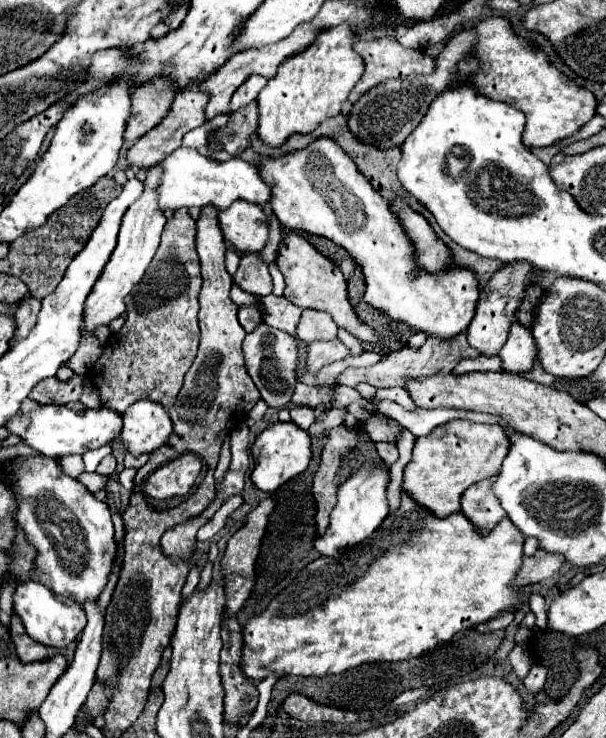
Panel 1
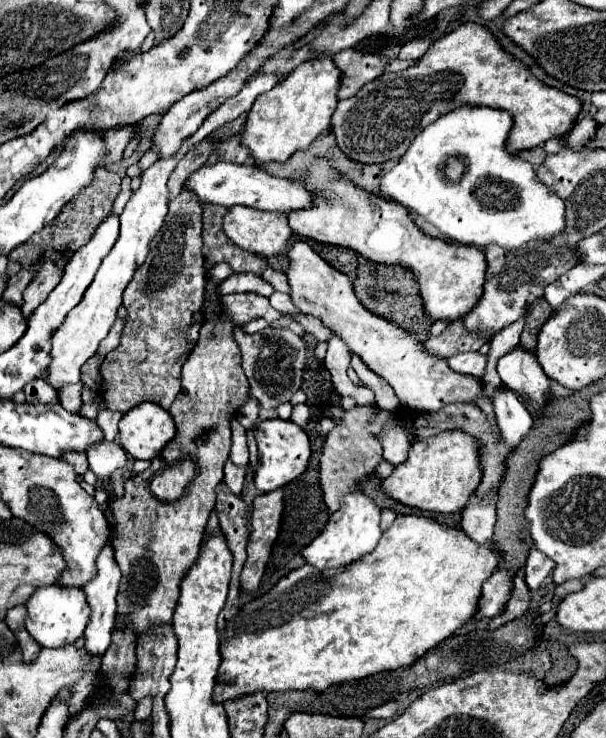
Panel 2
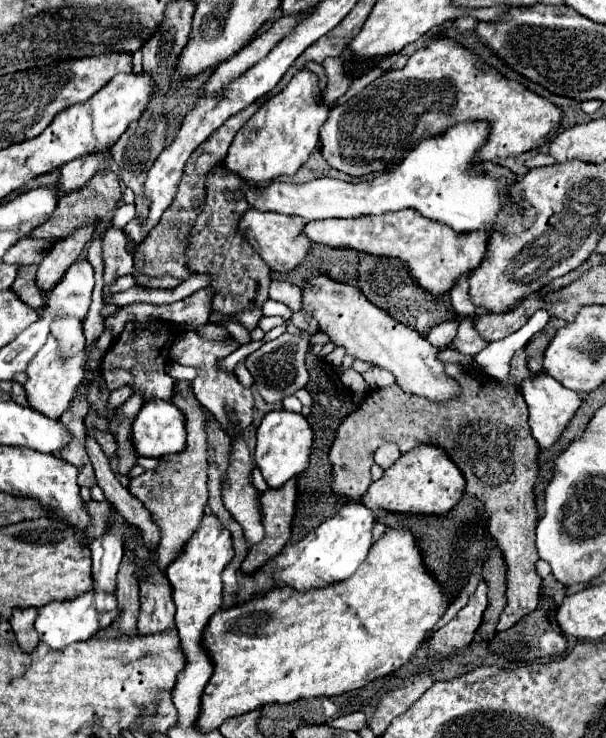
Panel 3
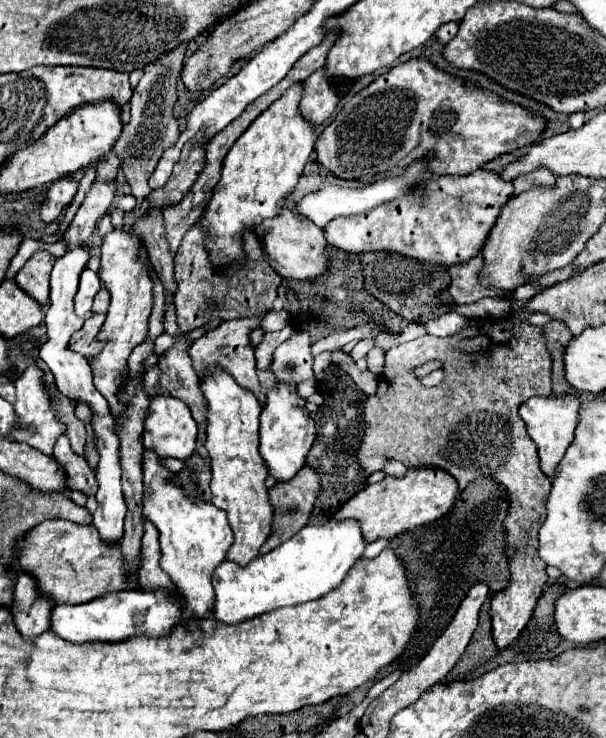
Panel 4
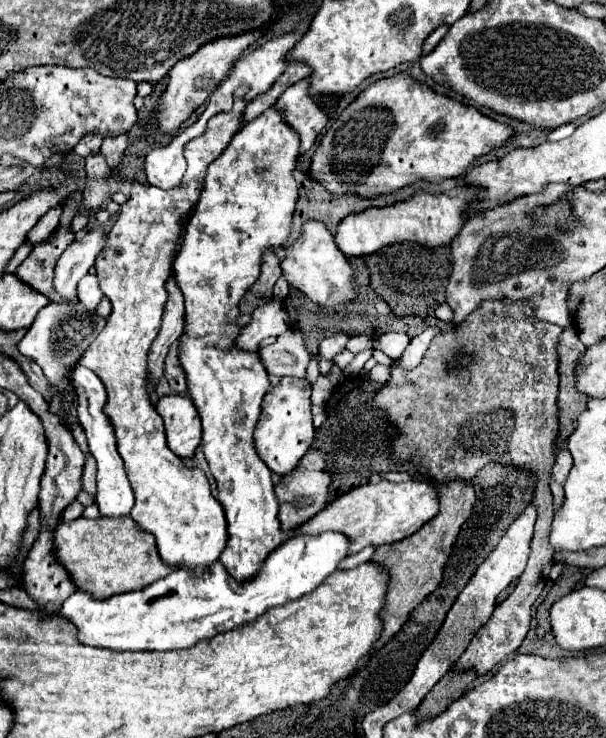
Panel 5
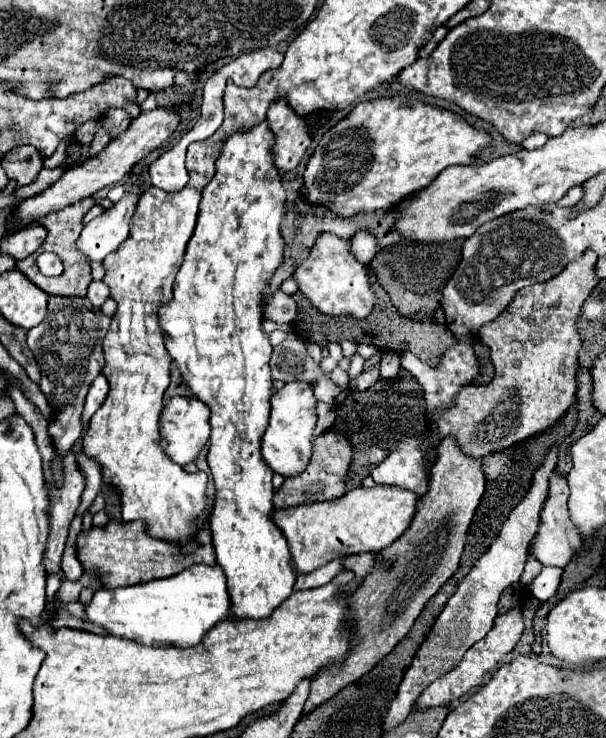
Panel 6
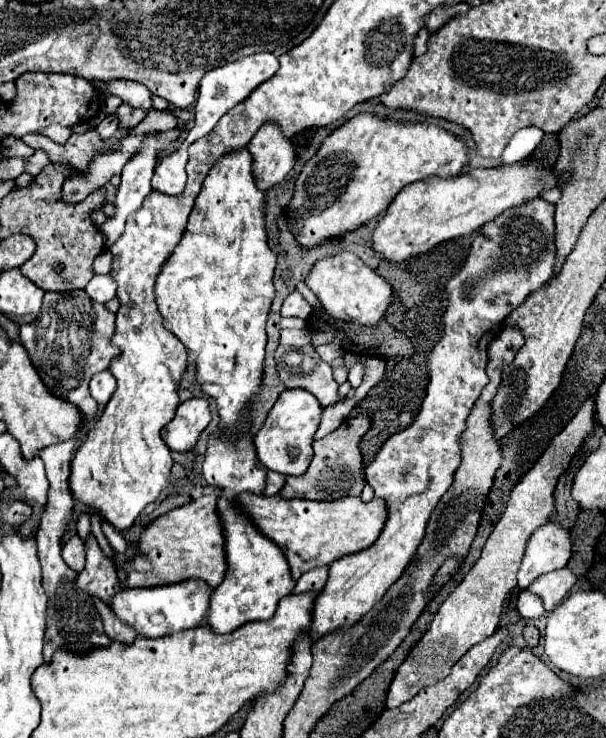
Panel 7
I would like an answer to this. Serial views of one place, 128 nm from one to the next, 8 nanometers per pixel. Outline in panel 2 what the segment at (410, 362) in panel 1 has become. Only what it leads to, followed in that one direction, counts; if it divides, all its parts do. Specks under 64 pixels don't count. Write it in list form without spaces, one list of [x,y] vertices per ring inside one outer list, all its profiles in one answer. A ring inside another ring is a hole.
[[[454,320],[440,336],[436,338],[428,338],[424,342],[426,350],[440,356],[440,358],[450,358],[454,354],[460,352],[470,352],[470,350],[478,350],[482,344],[488,344],[490,340],[484,340],[480,336],[476,336],[476,332],[468,332],[464,328],[462,320]]]

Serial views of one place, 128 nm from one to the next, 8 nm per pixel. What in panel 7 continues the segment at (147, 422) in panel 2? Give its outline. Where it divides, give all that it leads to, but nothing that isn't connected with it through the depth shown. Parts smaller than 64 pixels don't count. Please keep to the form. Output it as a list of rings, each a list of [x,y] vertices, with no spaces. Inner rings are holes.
[[[192,398],[178,406],[176,416],[164,428],[164,442],[170,450],[186,452],[198,442],[200,432],[210,424],[210,406],[206,398]]]

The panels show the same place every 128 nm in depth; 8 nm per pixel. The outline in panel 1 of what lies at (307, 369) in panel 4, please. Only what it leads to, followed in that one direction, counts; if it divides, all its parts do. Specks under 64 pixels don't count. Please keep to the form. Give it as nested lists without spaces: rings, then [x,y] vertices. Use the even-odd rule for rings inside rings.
[[[260,324],[254,332],[250,332],[244,338],[242,344],[244,350],[244,362],[248,368],[248,376],[252,376],[252,382],[256,384],[256,388],[260,390],[260,398],[270,406],[270,408],[284,408],[294,392],[294,384],[296,384],[296,364],[298,364],[298,346],[296,346],[296,338],[270,328],[268,324]]]

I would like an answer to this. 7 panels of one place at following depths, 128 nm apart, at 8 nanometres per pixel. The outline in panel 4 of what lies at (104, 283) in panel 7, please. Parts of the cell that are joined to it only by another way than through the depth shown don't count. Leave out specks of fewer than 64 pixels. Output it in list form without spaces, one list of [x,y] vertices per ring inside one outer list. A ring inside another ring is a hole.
[[[82,272],[82,276],[80,276],[80,288],[78,288],[78,294],[74,298],[74,302],[76,302],[76,314],[78,316],[86,316],[86,312],[90,312],[94,296],[98,294],[100,288],[102,286],[100,286],[100,280],[98,280],[96,272]]]

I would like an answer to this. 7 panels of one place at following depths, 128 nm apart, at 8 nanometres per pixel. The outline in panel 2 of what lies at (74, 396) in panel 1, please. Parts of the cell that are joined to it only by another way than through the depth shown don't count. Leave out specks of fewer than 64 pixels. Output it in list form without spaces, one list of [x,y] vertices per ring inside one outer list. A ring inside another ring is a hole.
[[[32,380],[30,384],[24,386],[26,402],[28,404],[48,404],[48,402],[58,402],[56,390],[50,384],[44,384],[44,380]]]

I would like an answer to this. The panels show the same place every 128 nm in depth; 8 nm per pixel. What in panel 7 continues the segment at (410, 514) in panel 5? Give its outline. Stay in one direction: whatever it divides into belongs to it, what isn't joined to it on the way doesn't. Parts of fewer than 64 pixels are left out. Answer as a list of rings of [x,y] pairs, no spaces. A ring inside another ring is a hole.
[[[240,494],[234,498],[234,504],[244,512],[252,524],[284,552],[292,580],[298,580],[304,572],[312,568],[328,566],[330,562],[356,554],[380,536],[386,522],[386,504],[384,500],[370,500],[368,504],[360,498],[340,498],[332,502],[310,502],[310,500],[284,500],[276,496],[260,494]]]

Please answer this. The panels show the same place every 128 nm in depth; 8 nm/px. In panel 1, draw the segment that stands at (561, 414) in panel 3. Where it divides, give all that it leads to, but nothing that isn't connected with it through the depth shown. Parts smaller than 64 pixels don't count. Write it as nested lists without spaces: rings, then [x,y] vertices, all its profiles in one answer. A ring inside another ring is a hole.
[[[514,322],[510,328],[506,346],[498,352],[498,358],[502,360],[504,372],[510,372],[510,374],[530,372],[536,360],[536,344],[534,344],[530,330]]]

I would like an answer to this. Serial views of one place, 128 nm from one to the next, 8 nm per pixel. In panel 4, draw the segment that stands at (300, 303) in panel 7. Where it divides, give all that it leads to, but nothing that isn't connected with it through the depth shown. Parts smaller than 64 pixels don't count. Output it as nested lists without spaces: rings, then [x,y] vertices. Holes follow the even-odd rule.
[[[252,316],[252,318],[238,318],[238,320],[228,320],[222,322],[218,328],[206,332],[202,338],[194,340],[192,346],[188,348],[188,354],[192,358],[192,366],[196,368],[198,374],[204,372],[204,368],[208,366],[222,366],[226,368],[238,384],[242,384],[244,388],[250,388],[254,394],[260,392],[260,384],[258,384],[258,374],[256,374],[256,358],[254,358],[254,346],[250,342],[250,334],[260,326],[262,318]]]

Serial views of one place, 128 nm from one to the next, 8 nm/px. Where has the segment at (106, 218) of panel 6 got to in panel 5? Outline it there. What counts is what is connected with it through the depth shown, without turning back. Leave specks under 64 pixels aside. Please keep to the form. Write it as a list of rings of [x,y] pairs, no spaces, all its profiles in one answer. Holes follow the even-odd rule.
[[[94,226],[80,240],[74,240],[68,250],[58,260],[54,286],[68,300],[68,304],[76,302],[76,284],[88,274],[94,266],[96,256],[104,250],[108,238],[108,230]]]

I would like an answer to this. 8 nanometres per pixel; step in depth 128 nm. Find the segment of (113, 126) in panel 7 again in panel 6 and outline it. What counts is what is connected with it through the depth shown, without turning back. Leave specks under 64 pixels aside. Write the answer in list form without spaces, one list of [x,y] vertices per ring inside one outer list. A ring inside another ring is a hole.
[[[98,128],[98,132],[94,134],[94,140],[90,144],[90,156],[96,156],[98,152],[102,152],[110,142],[110,134],[104,132],[104,128]]]

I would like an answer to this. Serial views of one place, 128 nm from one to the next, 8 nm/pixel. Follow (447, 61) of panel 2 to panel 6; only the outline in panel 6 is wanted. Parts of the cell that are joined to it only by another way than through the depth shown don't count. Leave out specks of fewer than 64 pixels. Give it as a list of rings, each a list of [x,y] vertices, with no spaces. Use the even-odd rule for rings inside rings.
[[[400,98],[360,102],[318,142],[304,170],[302,194],[308,204],[324,204],[324,208],[332,208],[336,216],[356,216],[356,212],[388,210],[402,202],[404,196],[410,196],[412,192],[428,186],[444,168],[456,164],[472,164],[478,152],[488,146],[488,142],[490,136],[486,132],[472,128],[458,114],[452,114],[448,110],[440,110],[420,102],[410,108],[402,106]]]

